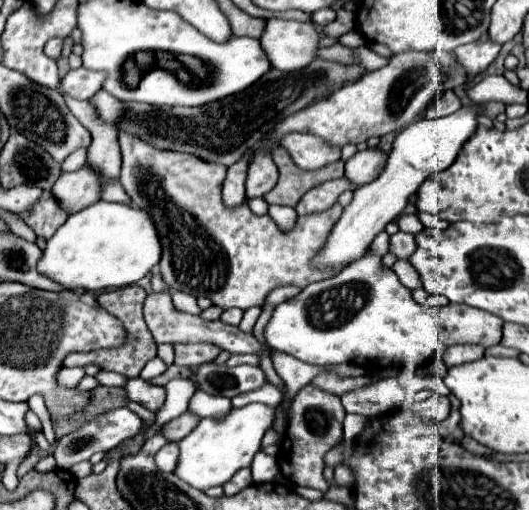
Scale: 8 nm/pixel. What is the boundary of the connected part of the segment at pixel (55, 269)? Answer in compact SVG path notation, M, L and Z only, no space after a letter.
M99 199L97 203L73 213L47 241L47 247L39 261L39 271L67 289L83 287L87 291L99 293L103 289L117 289L137 283L159 263L159 259L161 259L161 243L151 215L127 203L107 203Z

